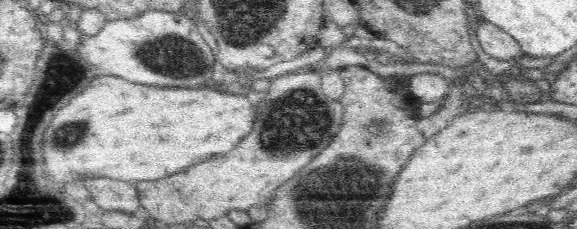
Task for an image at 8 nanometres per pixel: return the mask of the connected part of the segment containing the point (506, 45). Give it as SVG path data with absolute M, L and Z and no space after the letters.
M481 20L477 28L477 39L482 50L495 59L521 61L524 58L518 41L490 21Z

